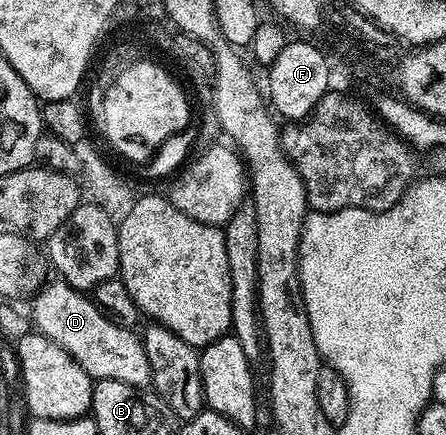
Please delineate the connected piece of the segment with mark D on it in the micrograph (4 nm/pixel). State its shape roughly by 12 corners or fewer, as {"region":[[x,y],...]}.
{"region":[[53,281],[32,323],[91,379],[151,386],[141,334]]}

